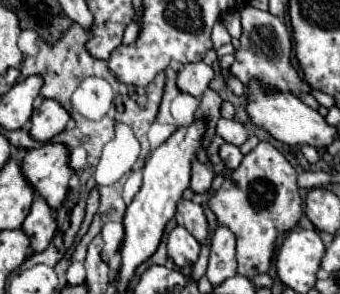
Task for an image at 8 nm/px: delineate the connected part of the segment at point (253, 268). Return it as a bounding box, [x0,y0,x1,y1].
[208,141,302,277]

